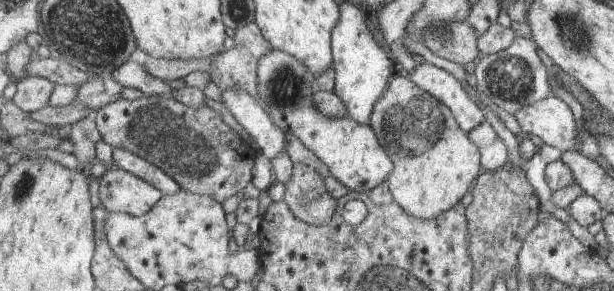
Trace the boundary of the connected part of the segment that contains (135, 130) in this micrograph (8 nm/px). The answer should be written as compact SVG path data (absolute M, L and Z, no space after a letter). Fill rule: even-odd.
M168 94L143 95L134 101L121 99L105 106L97 112L95 120L104 142L111 144L114 149L126 148L129 152L142 156L169 174L182 189L192 191L194 194L205 194L221 203L235 194L243 193L249 182L253 181L255 151L241 138L237 130L232 130L223 122L223 116L211 106L204 105L197 110L181 104Z

